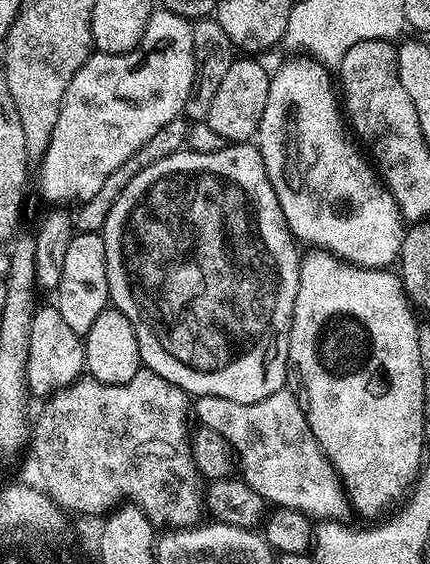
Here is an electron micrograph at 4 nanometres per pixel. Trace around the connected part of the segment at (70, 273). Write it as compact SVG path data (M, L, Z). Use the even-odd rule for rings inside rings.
M81 231L73 234L66 262L62 267L62 281L55 288L54 306L66 325L74 329L74 333L81 337L90 333L90 327L94 325L98 315L109 306L108 278L106 277L106 245L103 234L95 231Z

